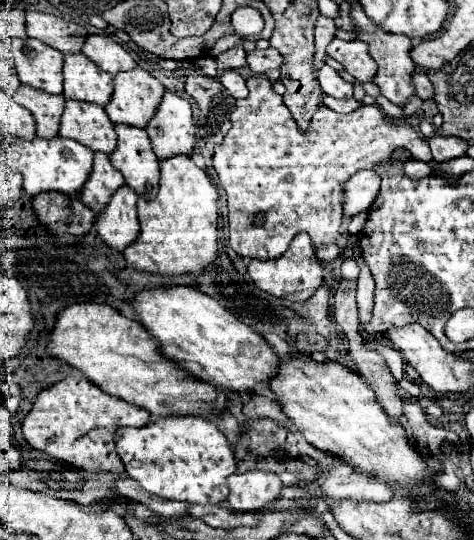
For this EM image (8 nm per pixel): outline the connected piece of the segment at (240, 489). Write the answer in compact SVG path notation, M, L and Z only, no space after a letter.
M247 470L243 474L235 472L233 476L227 478L227 484L229 484L227 502L237 512L261 510L269 506L269 502L279 498L279 492L283 488L277 474L263 470Z

